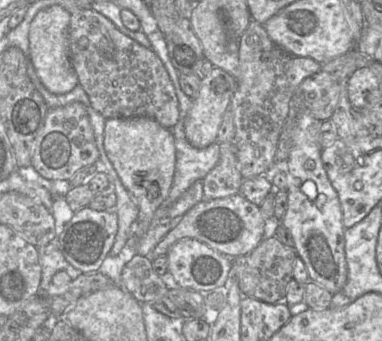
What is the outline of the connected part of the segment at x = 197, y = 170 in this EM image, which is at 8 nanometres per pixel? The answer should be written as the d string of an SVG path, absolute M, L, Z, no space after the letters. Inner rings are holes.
M174 87L178 94L180 118L171 128L176 147L176 163L172 186L163 205L171 205L194 182L202 180L214 168L220 157L220 144L214 142L205 148L195 148L186 139L184 119L191 108L192 98L187 96L181 87Z

